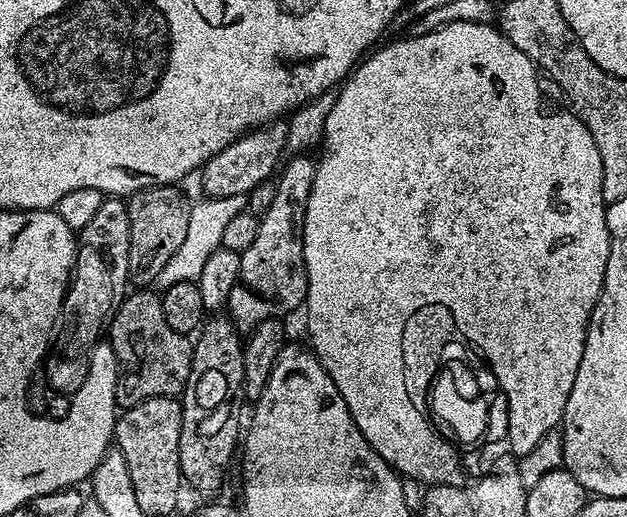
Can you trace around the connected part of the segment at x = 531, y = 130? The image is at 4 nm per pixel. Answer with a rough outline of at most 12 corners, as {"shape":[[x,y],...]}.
{"shape":[[492,22],[366,54],[307,197],[311,350],[398,475],[454,482],[399,321],[449,303],[564,420],[603,157]]}

